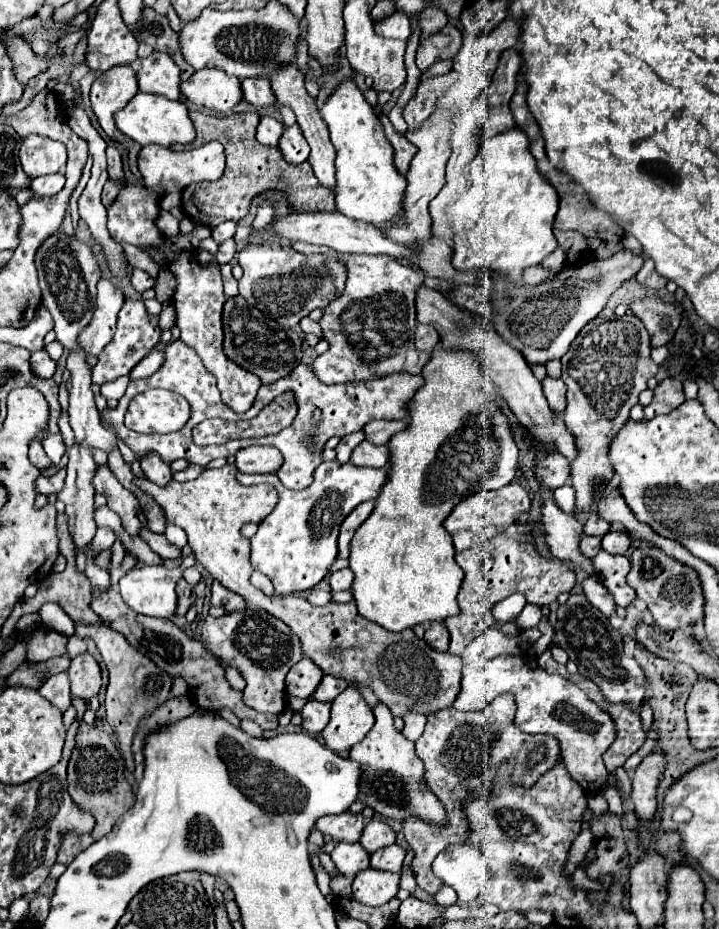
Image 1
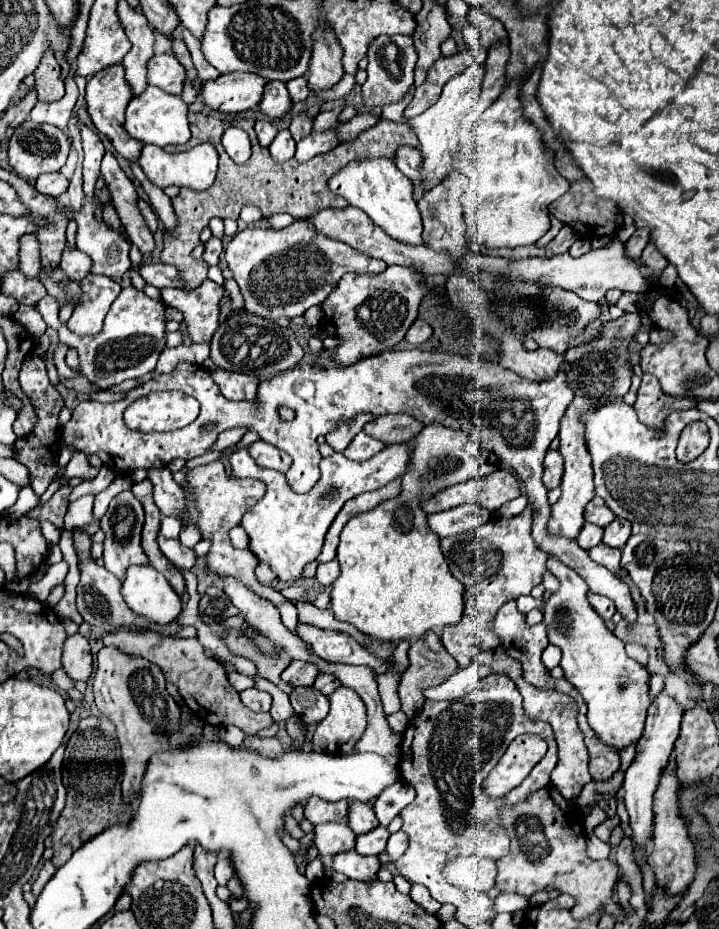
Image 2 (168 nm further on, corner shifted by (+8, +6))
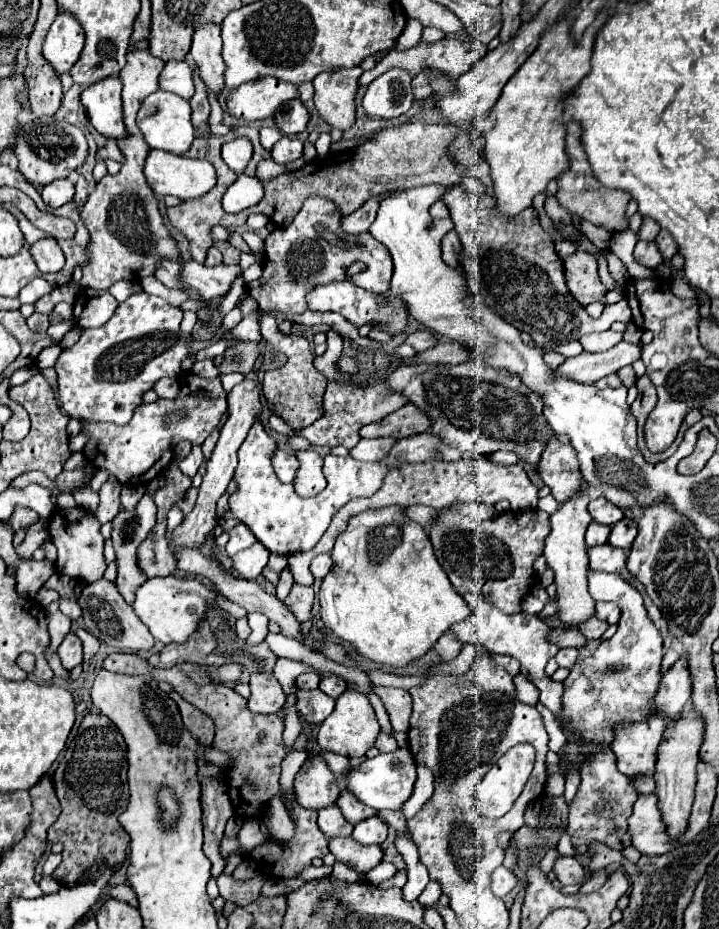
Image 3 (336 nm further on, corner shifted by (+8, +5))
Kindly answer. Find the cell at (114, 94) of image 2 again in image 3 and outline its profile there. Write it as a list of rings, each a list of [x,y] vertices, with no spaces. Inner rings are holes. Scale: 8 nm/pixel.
[[[117,76],[103,78],[95,86],[85,88],[81,92],[81,104],[87,110],[91,126],[99,134],[113,140],[127,138],[121,106],[121,80]]]

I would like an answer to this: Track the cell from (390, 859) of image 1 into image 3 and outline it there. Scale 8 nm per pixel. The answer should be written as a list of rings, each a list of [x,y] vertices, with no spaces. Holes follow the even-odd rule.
[[[377,816],[367,818],[363,822],[359,822],[359,826],[355,826],[353,830],[353,838],[365,846],[369,844],[377,844],[381,846],[387,838],[387,824],[383,820],[379,820]]]

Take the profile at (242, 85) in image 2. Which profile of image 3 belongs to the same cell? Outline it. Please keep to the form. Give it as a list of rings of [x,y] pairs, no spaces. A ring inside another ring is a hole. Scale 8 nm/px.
[[[265,76],[235,88],[227,96],[227,112],[243,120],[263,120],[271,118],[293,98],[297,98],[297,88],[293,84]]]

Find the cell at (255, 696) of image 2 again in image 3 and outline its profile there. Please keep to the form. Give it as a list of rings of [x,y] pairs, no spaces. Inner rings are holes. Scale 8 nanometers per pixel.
[[[273,672],[250,675],[249,710],[255,714],[275,714],[286,702],[286,695]]]

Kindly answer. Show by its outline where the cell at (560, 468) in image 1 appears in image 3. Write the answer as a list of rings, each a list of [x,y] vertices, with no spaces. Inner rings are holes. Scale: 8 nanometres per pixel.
[[[553,436],[547,442],[545,452],[537,468],[543,482],[551,488],[551,494],[557,502],[565,502],[581,488],[581,472],[577,454],[571,444],[561,444]]]

